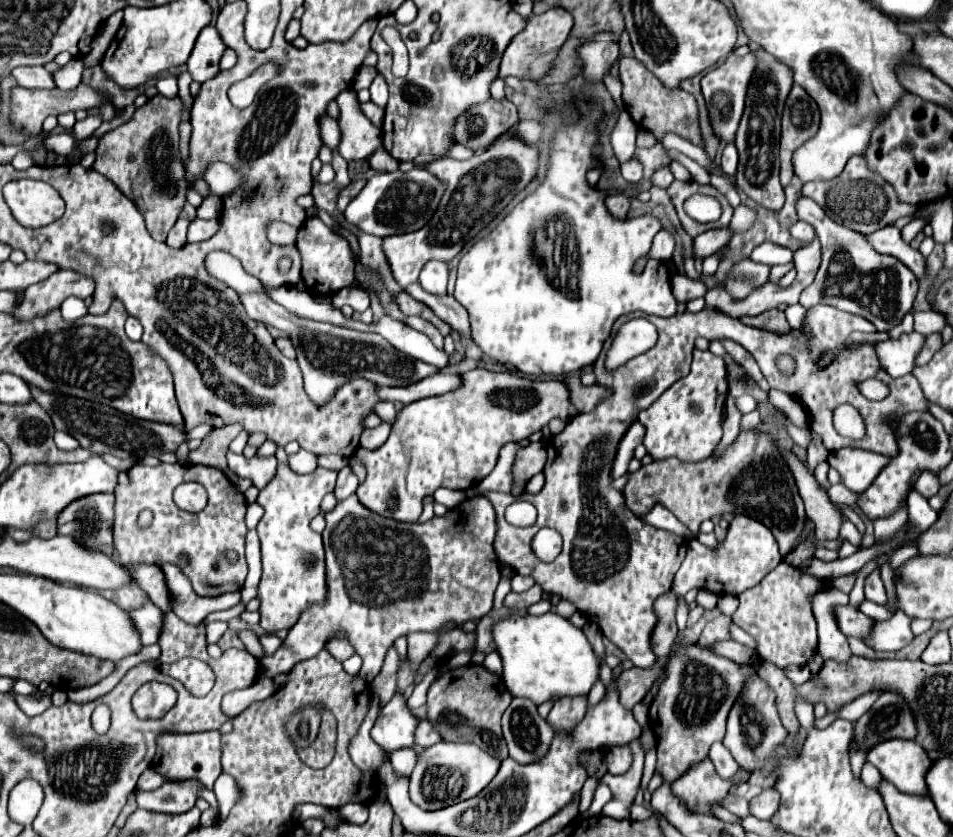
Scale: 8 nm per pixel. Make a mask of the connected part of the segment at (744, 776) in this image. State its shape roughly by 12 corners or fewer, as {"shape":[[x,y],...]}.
{"shape":[[711,760],[695,764],[671,790],[689,812],[713,814],[729,788],[747,782],[740,770],[721,780]]}

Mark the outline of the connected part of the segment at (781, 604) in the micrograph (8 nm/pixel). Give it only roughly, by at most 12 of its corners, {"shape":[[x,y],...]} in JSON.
{"shape":[[785,560],[739,594],[733,622],[779,668],[817,654],[827,580]]}

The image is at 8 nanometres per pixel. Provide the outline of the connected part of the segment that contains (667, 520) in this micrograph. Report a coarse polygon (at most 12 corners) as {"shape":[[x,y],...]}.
{"shape":[[661,504],[647,516],[645,524],[691,540],[691,532],[681,520]]}

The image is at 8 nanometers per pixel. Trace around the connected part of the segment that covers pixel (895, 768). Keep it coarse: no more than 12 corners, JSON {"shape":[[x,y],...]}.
{"shape":[[885,740],[867,760],[907,794],[927,796],[933,760],[913,740]]}

